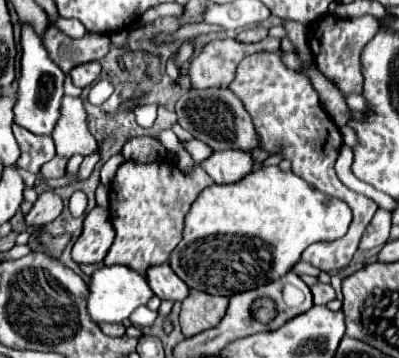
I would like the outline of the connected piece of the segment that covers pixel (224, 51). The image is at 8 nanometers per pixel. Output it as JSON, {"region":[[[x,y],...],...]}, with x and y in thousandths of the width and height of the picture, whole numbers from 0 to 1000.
{"region":[[[667,103],[647,120],[602,120],[591,109],[541,109],[476,182],[476,249],[566,249],[591,215],[596,176],[647,142],[702,137],[702,109]]]}

